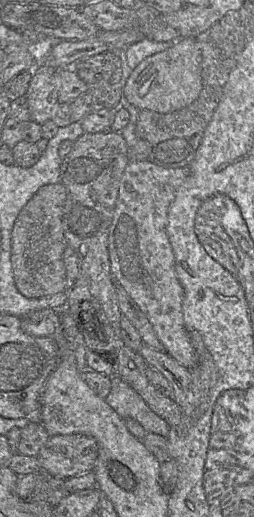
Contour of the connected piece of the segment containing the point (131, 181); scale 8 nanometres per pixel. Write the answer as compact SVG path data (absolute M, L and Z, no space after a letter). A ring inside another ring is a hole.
M150 160L130 161L120 181L108 235L113 280L121 285L152 325L164 351L192 370L198 363L183 318L184 290L175 271L175 258L166 226L168 210L190 167L164 168Z

